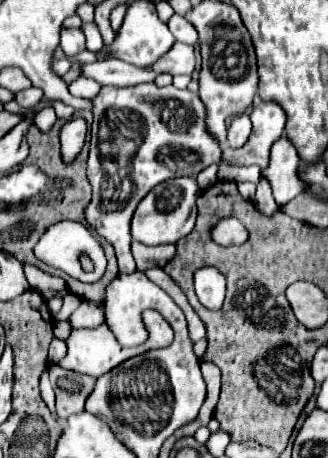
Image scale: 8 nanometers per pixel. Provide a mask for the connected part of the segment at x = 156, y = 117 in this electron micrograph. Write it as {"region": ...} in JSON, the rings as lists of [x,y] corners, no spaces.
{"region":[[[152,83],[136,85],[136,87],[102,87],[94,101],[94,123],[92,123],[92,139],[90,139],[90,159],[88,159],[88,179],[92,183],[92,201],[86,207],[88,225],[114,245],[120,273],[136,271],[134,257],[130,253],[130,219],[134,215],[136,205],[146,197],[146,193],[172,177],[180,175],[198,175],[208,165],[218,165],[218,173],[222,181],[260,181],[260,167],[234,167],[222,159],[220,143],[206,129],[206,109],[200,97],[188,89],[180,91],[174,85],[158,89]]]}

